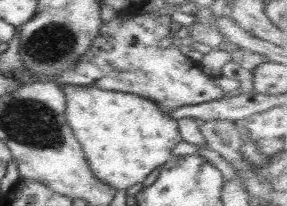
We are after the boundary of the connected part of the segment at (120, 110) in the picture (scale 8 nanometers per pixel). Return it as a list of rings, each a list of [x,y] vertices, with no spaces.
[[[68,84],[62,86],[62,91],[67,97],[65,119],[73,129],[75,138],[81,143],[91,171],[98,180],[106,182],[112,188],[128,190],[136,184],[142,184],[150,172],[172,159],[171,151],[182,141],[178,122],[161,111],[152,100],[127,92],[104,91],[91,85]]]

